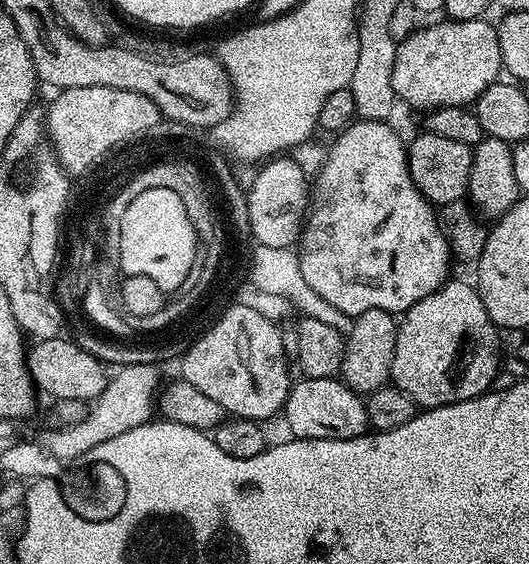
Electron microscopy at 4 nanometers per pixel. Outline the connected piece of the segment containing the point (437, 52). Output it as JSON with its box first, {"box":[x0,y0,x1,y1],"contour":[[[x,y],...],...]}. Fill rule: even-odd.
{"box":[391,18,503,112],"contour":[[[485,18],[475,20],[437,20],[434,26],[422,25],[413,31],[407,40],[397,44],[395,52],[395,68],[391,68],[391,84],[393,93],[409,106],[420,112],[438,110],[441,106],[468,107],[477,101],[482,92],[493,82],[502,77],[503,67],[499,52],[499,36],[497,27]]]}

